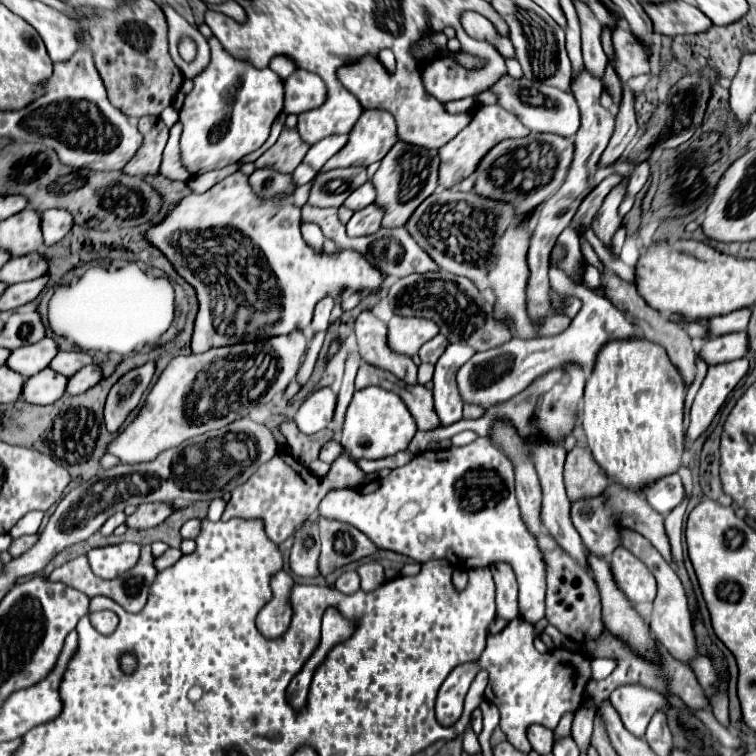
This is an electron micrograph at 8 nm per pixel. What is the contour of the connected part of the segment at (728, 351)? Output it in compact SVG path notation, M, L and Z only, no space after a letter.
M733 332L723 334L719 338L709 338L705 346L701 348L701 356L709 366L715 366L715 362L731 362L737 358L743 358L749 352L749 336L747 332Z

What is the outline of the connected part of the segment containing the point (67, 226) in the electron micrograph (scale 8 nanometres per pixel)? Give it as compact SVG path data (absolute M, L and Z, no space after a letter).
M43 210L41 212L41 230L43 230L43 238L45 238L45 246L51 246L55 242L59 242L69 230L71 230L71 214L67 210Z

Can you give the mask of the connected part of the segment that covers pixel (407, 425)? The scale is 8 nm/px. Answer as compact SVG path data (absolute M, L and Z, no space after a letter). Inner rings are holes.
M367 386L355 392L347 408L341 444L353 458L377 460L407 450L415 432L417 432L417 424L405 402L395 392L389 392L381 386Z

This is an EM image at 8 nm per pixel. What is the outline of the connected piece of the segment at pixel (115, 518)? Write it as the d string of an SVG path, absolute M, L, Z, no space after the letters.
M117 512L117 514L113 514L107 522L105 522L105 526L101 528L101 532L105 534L105 536L109 536L109 534L113 534L113 530L119 526L119 524L123 524L125 522L125 514L123 512Z

